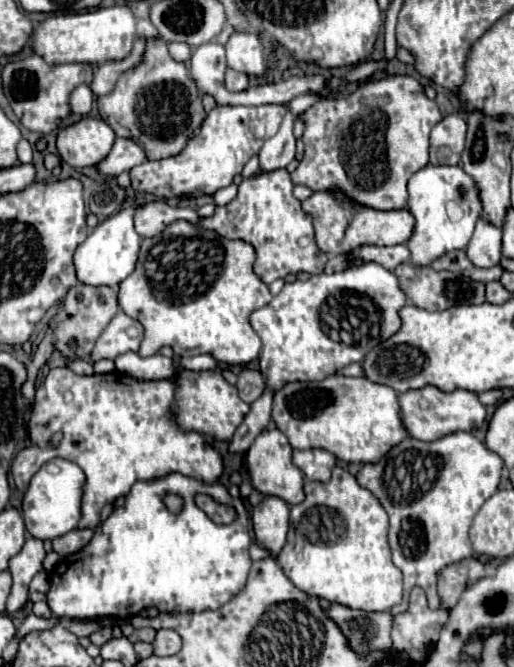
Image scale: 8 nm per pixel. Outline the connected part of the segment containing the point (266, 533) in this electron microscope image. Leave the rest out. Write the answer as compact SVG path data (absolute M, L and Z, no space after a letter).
M264 497L252 509L252 525L256 541L278 555L286 545L288 525L290 525L290 509L288 503L280 497Z

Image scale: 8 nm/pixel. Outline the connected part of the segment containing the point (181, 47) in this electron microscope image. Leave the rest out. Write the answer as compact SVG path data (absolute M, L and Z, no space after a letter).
M170 43L168 49L170 49L170 55L180 63L186 63L190 59L190 47L186 43Z

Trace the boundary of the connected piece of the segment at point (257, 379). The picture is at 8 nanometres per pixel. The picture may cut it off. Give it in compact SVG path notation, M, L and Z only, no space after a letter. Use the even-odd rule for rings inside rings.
M242 369L238 373L238 381L236 381L240 399L246 403L254 403L262 393L264 393L264 377L260 375L260 371L256 369Z

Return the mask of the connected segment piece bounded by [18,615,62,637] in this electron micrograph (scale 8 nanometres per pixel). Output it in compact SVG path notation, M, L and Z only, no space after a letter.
M28 615L24 619L24 623L22 623L22 627L18 629L18 637L24 637L26 633L36 631L36 629L50 629L50 627L54 627L58 623L62 623L62 619L56 617L56 615L52 615L50 619L42 619L42 617L36 617L36 615Z

